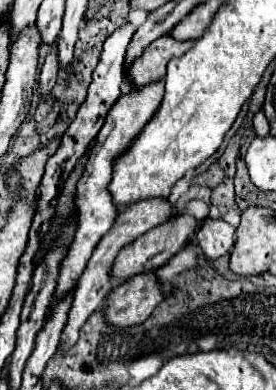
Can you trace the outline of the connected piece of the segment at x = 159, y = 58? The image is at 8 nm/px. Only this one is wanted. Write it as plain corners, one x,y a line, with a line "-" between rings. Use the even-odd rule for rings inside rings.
170,35
158,39
158,43
152,43
146,49
146,55
142,55
138,63
134,63
134,67
130,69
130,77
134,79
134,83
138,83
138,87
162,81
166,77
168,61
174,57
182,57
188,49
194,47
194,43
196,41
178,41

